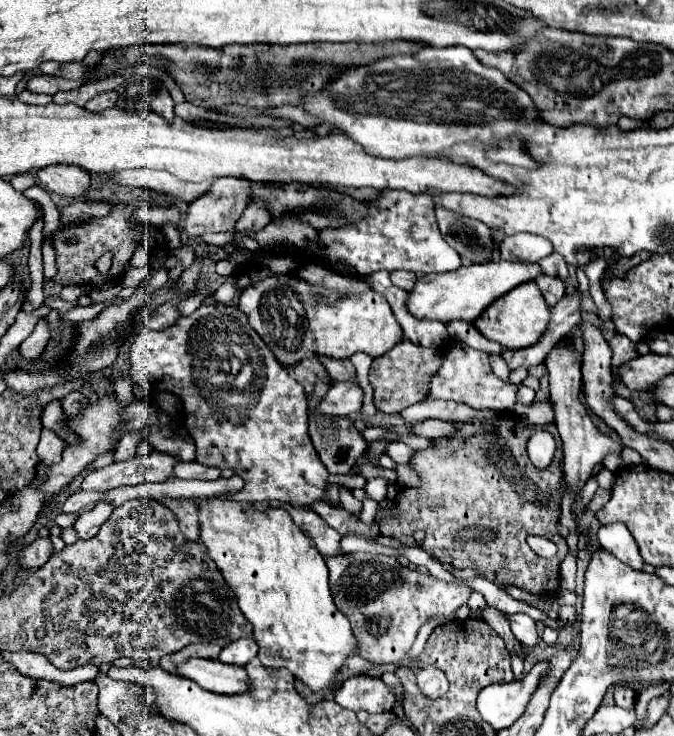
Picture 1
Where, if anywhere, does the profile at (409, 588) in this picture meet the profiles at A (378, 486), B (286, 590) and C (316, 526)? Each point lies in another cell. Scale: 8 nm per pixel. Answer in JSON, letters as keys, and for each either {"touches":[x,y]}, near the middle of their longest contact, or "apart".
{"A":"apart","B":{"touches":[338,607]},"C":{"touches":[332,555]}}

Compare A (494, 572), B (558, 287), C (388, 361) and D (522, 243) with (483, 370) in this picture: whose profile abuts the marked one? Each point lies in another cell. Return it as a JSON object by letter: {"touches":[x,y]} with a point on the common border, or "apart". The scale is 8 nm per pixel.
{"A":{"touches":[505,412]},"B":"apart","C":{"touches":[433,372]},"D":"apart"}

